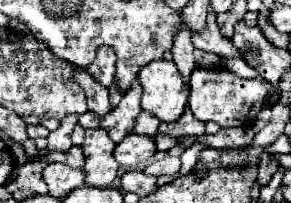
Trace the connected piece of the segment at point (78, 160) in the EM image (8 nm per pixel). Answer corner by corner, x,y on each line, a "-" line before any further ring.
74,145
68,153
50,153
48,155
50,161
60,161
64,165
70,165
70,167
84,167
84,153
82,153
82,147
80,145

